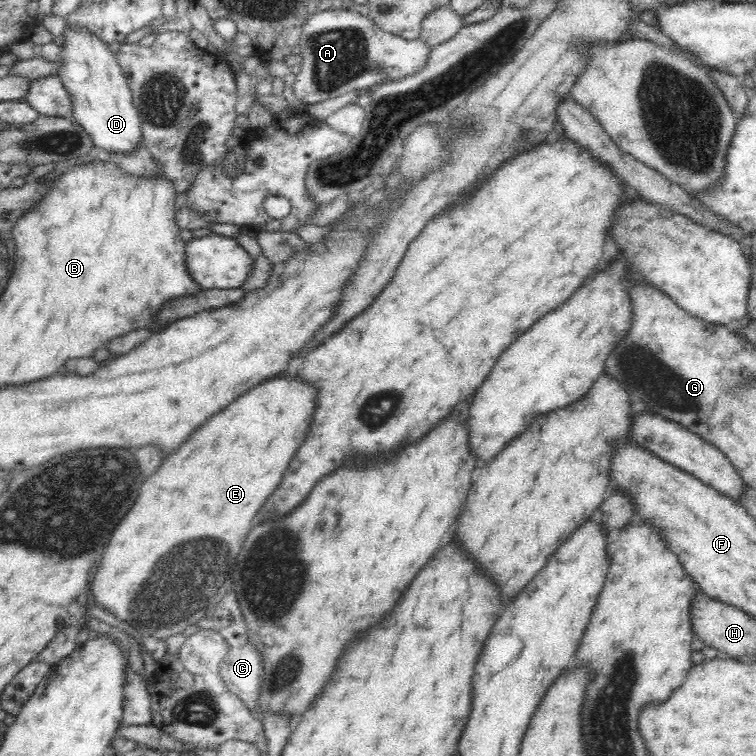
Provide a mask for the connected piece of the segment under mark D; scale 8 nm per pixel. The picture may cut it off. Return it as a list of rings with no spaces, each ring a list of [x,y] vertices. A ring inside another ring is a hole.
[[[74,24],[66,25],[63,34],[64,42],[60,46],[61,65],[57,70],[62,86],[68,93],[71,106],[71,119],[79,124],[93,140],[96,148],[104,148],[107,152],[110,150],[126,152],[136,146],[136,142],[142,140],[141,122],[138,118],[136,108],[134,108],[131,88],[127,83],[126,75],[122,71],[115,53],[110,49],[110,45],[100,39],[96,33],[92,33],[88,27]]]

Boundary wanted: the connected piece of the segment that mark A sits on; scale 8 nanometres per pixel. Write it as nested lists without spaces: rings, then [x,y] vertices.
[[[328,9],[310,15],[301,26],[298,46],[301,70],[295,76],[293,90],[305,106],[352,90],[368,92],[375,85],[418,72],[430,50],[422,39],[404,40],[384,32],[353,9]]]

